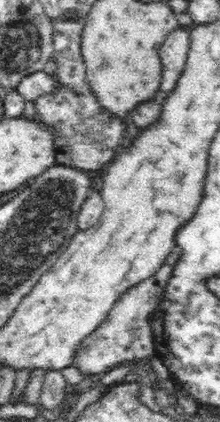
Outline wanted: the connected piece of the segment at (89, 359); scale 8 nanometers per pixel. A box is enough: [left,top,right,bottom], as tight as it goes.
[71,264,172,376]

